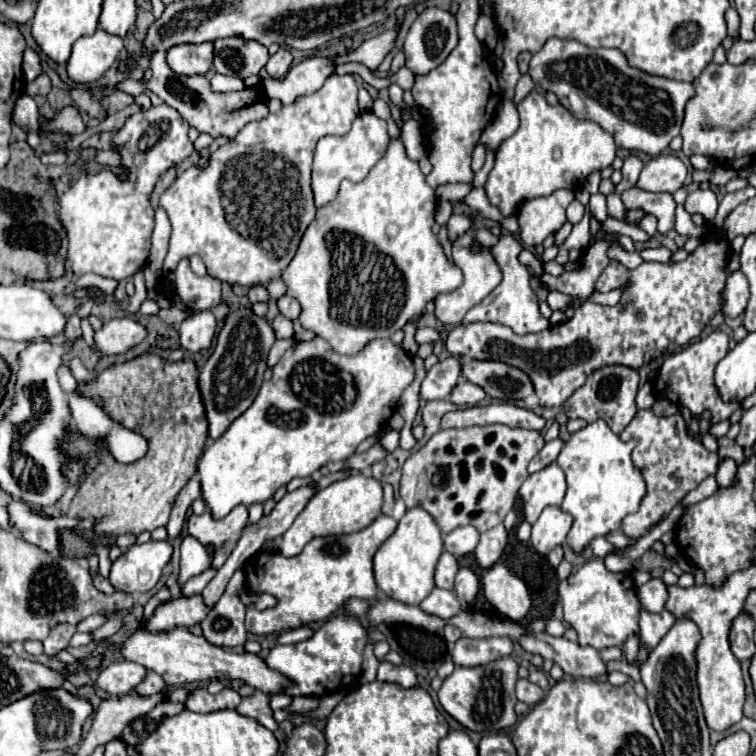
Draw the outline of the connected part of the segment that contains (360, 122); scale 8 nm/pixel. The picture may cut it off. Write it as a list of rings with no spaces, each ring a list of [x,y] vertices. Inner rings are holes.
[[[362,112],[354,124],[352,130],[344,136],[326,136],[318,142],[314,152],[314,164],[312,164],[312,192],[316,206],[324,206],[330,200],[334,200],[338,186],[344,178],[352,182],[360,182],[368,176],[368,172],[374,168],[374,164],[384,156],[386,148],[390,144],[390,136],[386,132],[386,122],[380,120],[374,112]]]

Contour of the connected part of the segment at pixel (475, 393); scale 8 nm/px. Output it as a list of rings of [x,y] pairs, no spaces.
[[[458,380],[452,394],[450,394],[450,402],[458,404],[458,406],[474,406],[478,402],[482,402],[486,398],[486,394],[482,392],[482,388],[478,388],[476,384],[466,384],[466,380]]]

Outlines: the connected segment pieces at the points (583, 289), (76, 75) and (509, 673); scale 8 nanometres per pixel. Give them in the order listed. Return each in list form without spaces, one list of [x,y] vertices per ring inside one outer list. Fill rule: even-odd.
[[[598,240],[598,242],[590,244],[582,252],[582,256],[578,258],[576,270],[562,272],[560,276],[552,276],[546,272],[540,276],[542,284],[546,284],[548,290],[558,290],[558,292],[574,296],[578,300],[590,298],[590,294],[594,292],[594,284],[596,284],[598,276],[610,264],[608,248],[612,244],[614,244],[614,240]]]
[[[98,28],[92,36],[76,40],[66,64],[68,78],[76,84],[92,84],[118,60],[124,50],[120,36],[112,36]]]
[[[504,656],[498,660],[492,660],[484,666],[458,666],[448,678],[444,678],[440,690],[438,690],[438,700],[442,708],[456,718],[462,726],[474,732],[490,734],[490,732],[500,732],[504,728],[510,728],[516,724],[516,694],[514,686],[518,680],[518,664],[514,662],[512,656]]]

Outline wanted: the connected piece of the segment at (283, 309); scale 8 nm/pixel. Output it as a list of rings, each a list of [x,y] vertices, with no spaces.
[[[282,296],[282,298],[278,300],[278,310],[280,310],[280,314],[286,316],[288,320],[296,320],[296,318],[300,316],[300,304],[298,304],[294,298],[290,298],[290,296]]]

